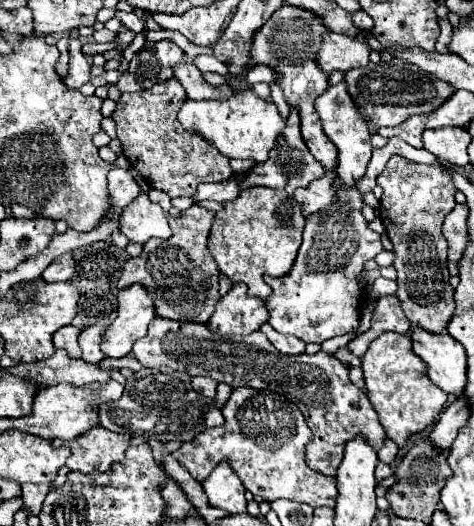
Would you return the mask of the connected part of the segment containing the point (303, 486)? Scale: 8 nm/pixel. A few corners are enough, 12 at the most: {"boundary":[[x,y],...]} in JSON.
{"boundary":[[234,388],[224,426],[172,456],[198,482],[228,460],[268,502],[336,506],[334,476],[306,464],[302,412]]}

